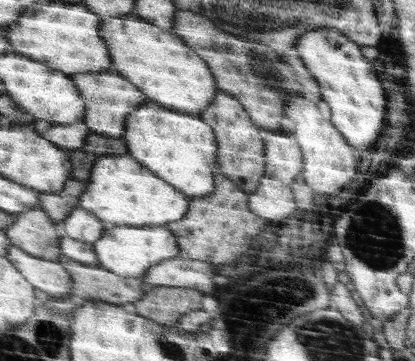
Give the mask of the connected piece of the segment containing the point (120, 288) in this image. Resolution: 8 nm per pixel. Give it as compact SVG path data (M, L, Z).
M63 255L59 261L73 274L75 287L72 294L85 300L103 300L117 304L135 303L152 290L145 277L123 277L101 265L89 265Z

